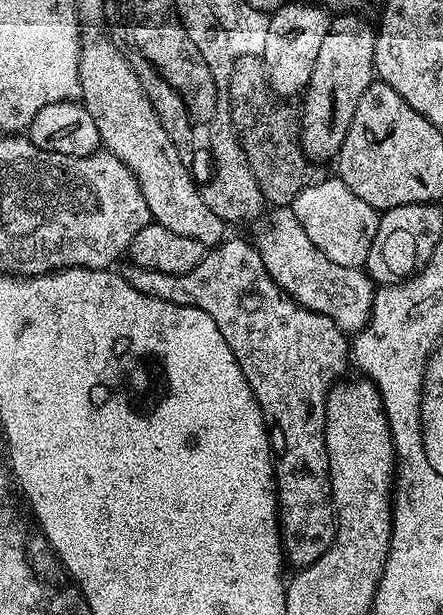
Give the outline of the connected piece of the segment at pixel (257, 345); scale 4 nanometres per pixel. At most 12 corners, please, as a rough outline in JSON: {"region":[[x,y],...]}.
{"region":[[250,239],[133,290],[205,310],[271,437],[292,569],[335,540],[325,446],[349,336]]}

